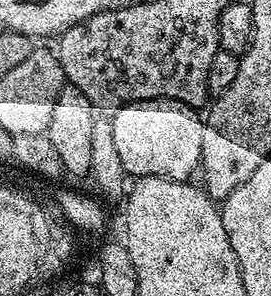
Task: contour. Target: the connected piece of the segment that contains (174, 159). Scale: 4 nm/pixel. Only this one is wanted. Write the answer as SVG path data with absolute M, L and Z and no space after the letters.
M145 100L127 102L122 108L114 109L110 117L113 126L114 145L128 177L156 176L170 180L190 181L196 175L203 159L203 125L204 117L188 104L178 104L176 100Z

